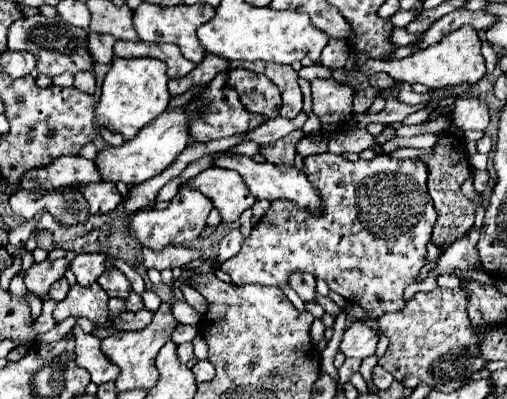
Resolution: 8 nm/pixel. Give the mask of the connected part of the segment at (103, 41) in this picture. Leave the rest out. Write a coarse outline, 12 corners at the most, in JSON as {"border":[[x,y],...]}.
{"border":[[88,32],[94,62],[110,64],[116,38]]}

